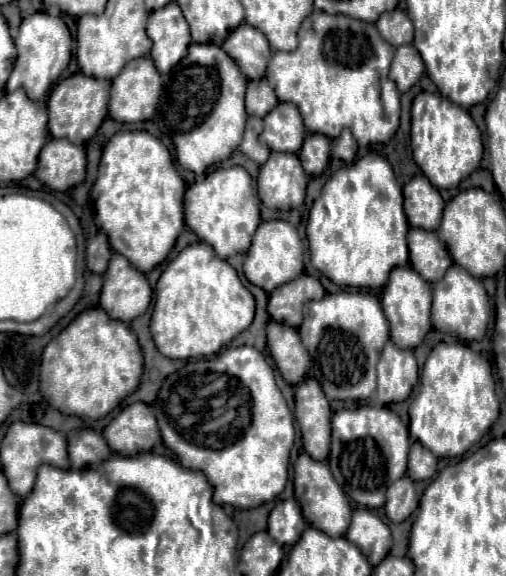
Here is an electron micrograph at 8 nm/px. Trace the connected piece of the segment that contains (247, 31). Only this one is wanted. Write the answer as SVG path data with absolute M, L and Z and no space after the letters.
M243 22L239 28L235 28L221 48L235 60L247 80L259 80L265 76L271 48L265 34L251 24Z

